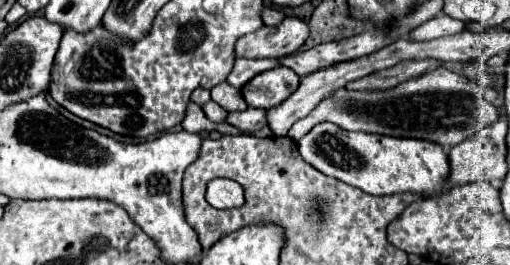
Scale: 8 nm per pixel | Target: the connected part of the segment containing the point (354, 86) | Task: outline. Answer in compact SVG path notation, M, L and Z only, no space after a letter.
M405 60L403 64L395 64L387 70L379 70L359 80L353 80L345 88L347 90L387 90L387 88L395 88L397 84L405 80L415 78L417 74L421 76L423 72L431 68L439 68L439 66L441 62L435 62L435 60Z

